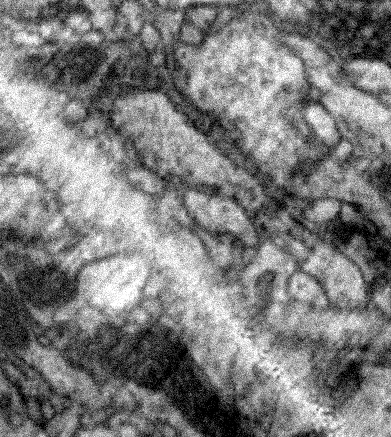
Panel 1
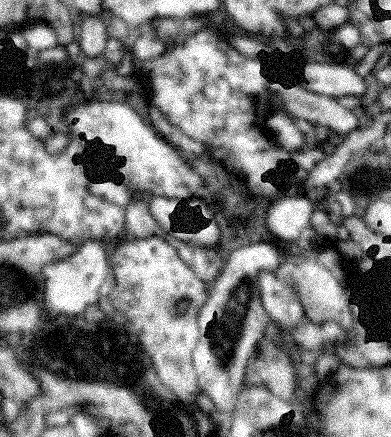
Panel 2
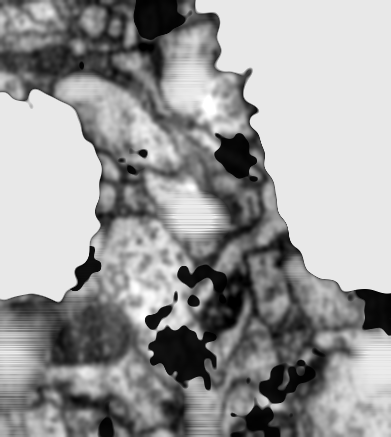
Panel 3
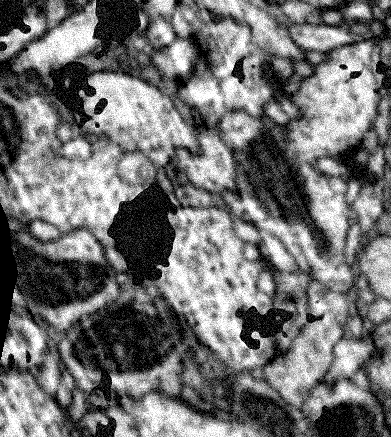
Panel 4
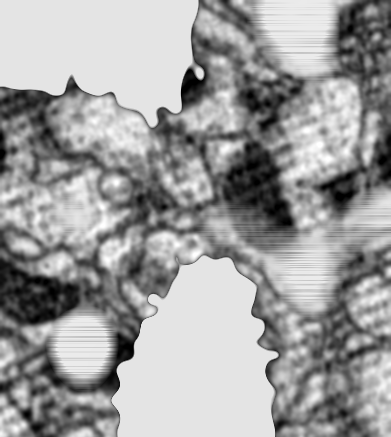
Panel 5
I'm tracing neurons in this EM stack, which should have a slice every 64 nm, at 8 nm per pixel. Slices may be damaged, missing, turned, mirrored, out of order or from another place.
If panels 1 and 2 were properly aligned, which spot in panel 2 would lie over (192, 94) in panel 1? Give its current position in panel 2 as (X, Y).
(160, 107)

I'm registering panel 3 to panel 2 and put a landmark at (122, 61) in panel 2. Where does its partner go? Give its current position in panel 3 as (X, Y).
(125, 42)

